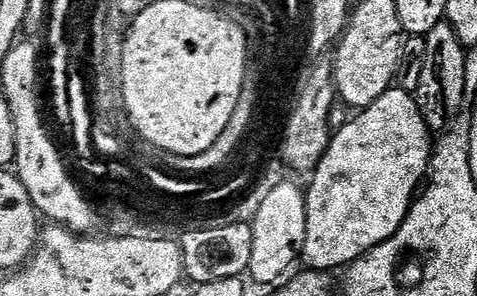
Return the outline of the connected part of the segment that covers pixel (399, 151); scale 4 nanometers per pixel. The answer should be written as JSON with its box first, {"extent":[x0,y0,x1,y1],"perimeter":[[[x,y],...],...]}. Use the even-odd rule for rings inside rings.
{"extent":[301,86,433,273],"perimeter":[[[392,86],[356,116],[359,117],[356,120],[355,117],[348,119],[347,124],[330,137],[330,144],[318,164],[314,165],[311,185],[305,188],[307,221],[301,260],[307,263],[304,265],[308,269],[317,272],[330,273],[331,268],[346,269],[347,265],[389,239],[407,216],[407,209],[411,207],[417,189],[429,172],[433,133],[423,121],[410,91],[402,92],[398,86]]]}

